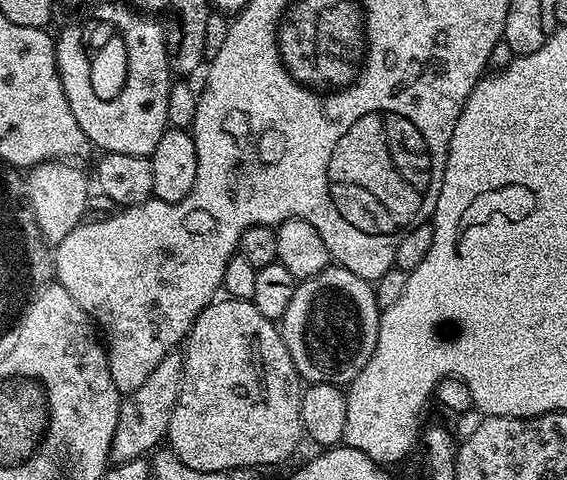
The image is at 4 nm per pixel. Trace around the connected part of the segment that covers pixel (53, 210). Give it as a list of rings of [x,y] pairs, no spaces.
[[[47,160],[44,164],[38,164],[29,169],[30,176],[24,183],[24,193],[30,200],[30,206],[35,212],[36,222],[43,234],[43,238],[50,246],[57,246],[72,230],[76,230],[83,223],[88,209],[86,203],[92,194],[92,184],[86,176],[70,162]]]

